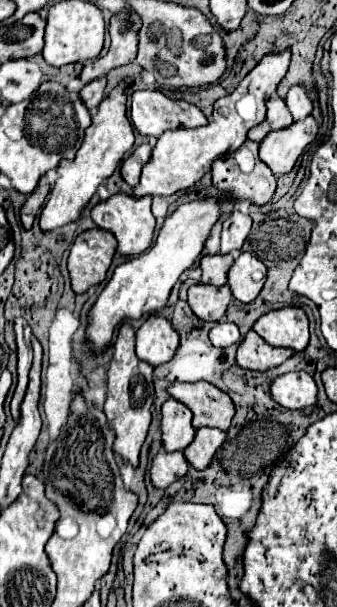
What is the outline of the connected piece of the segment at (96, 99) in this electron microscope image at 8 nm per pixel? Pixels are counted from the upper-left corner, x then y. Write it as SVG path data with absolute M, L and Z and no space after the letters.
M96 78L80 90L80 98L88 106L92 116L96 114L98 104L104 100L104 88L106 88L106 78Z

